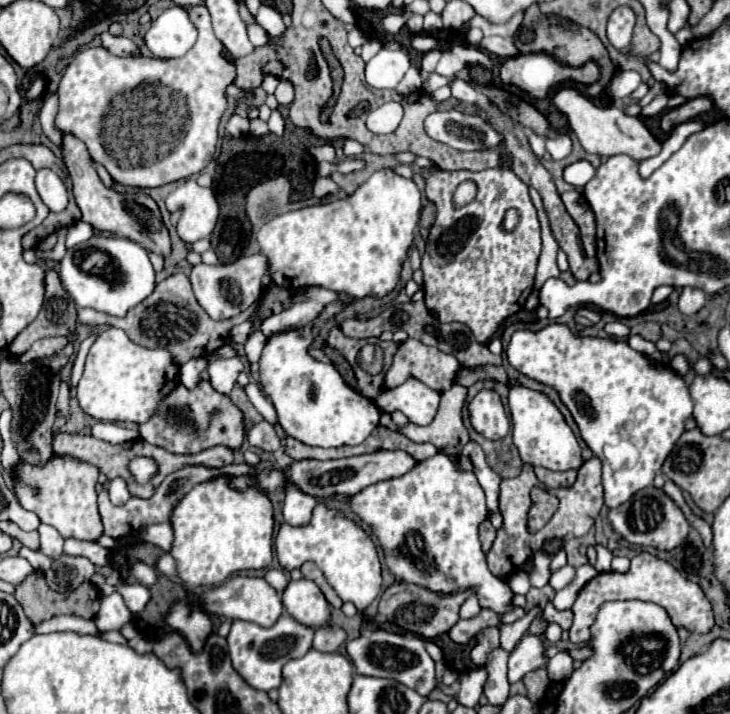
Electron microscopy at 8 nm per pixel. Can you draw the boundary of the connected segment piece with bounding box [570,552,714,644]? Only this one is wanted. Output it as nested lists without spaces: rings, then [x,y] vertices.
[[[642,552],[630,560],[630,570],[620,574],[620,572],[602,572],[596,578],[592,578],[578,594],[572,612],[574,612],[574,624],[570,628],[570,642],[574,644],[586,644],[592,636],[590,628],[598,616],[598,610],[604,602],[610,600],[644,600],[644,602],[654,602],[662,606],[672,624],[676,628],[686,628],[690,632],[710,632],[714,626],[714,614],[710,602],[706,602],[706,596],[702,588],[688,578],[684,578],[670,562],[656,558],[650,552]]]

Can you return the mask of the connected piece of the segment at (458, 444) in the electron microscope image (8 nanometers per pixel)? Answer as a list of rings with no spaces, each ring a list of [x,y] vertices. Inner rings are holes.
[[[452,384],[450,390],[442,392],[442,402],[436,414],[436,420],[428,426],[418,424],[406,424],[398,426],[392,422],[390,414],[382,414],[380,424],[404,434],[412,442],[430,442],[434,444],[442,454],[458,456],[464,442],[468,444],[468,430],[462,424],[462,408],[466,402],[466,388],[460,384]]]

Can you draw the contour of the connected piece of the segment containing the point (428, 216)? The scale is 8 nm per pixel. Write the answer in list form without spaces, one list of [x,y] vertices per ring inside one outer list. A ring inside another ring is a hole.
[[[428,204],[422,208],[420,212],[420,236],[426,240],[428,232],[430,232],[430,226],[434,224],[434,218],[436,218],[436,210],[434,210],[434,204]]]

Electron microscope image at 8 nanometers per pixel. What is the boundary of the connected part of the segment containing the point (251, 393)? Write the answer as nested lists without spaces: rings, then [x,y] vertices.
[[[250,382],[244,386],[250,402],[256,406],[256,410],[264,416],[264,420],[268,420],[270,424],[276,424],[276,410],[272,408],[272,402],[262,394],[260,386],[256,382]]]

